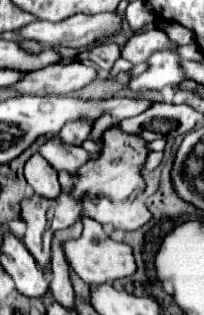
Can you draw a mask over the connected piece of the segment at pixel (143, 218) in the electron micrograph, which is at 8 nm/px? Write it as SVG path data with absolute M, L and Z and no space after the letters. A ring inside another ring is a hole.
M111 128L103 136L101 154L91 156L91 162L79 170L73 194L61 194L57 200L43 200L35 196L21 204L21 218L27 224L23 242L43 270L47 270L51 264L53 232L71 226L75 220L79 220L81 214L97 220L99 224L111 224L119 230L139 230L143 224L151 222L153 214L147 210L141 198L145 188L141 178L141 166L145 162L145 156L145 142L139 136L123 134L117 128ZM37 204L41 208L37 208Z

